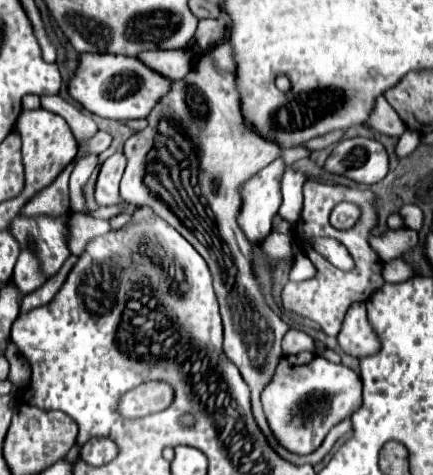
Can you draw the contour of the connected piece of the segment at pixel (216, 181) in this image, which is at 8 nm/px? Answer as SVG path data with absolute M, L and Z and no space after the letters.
M228 41L216 45L207 53L202 53L197 63L191 67L191 71L183 77L183 81L173 81L169 93L163 99L159 99L157 107L153 107L153 111L147 115L147 127L133 135L133 145L141 145L141 161L147 161L147 153L151 151L151 141L155 141L157 137L157 123L161 121L163 115L167 115L169 119L177 121L181 129L189 135L189 139L195 139L195 143L199 143L199 151L203 151L203 193L205 193L203 199L183 197L181 203L173 203L173 207L183 207L183 215L179 215L181 219L173 215L163 219L171 223L177 231L181 231L183 237L187 237L193 243L193 247L199 251L199 255L207 261L213 277L213 289L221 305L223 351L227 359L233 365L237 365L241 377L251 389L251 411L257 427L263 431L267 443L279 449L279 443L273 441L275 437L267 427L259 395L267 385L267 381L271 379L275 365L279 363L283 353L285 355L299 351L315 353L315 345L307 333L291 329L267 305L261 285L255 279L251 267L253 249L259 247L259 243L251 241L241 231L237 223L237 215L241 209L241 187L253 175L257 175L265 165L269 165L279 155L283 155L287 165L293 165L295 161L309 157L311 151L307 147L281 151L279 147L271 145L269 141L263 141L259 135L255 135L245 127L237 105L237 91L235 87L231 87L231 79L225 79L223 65L227 63L227 57L233 57L232 47Z

